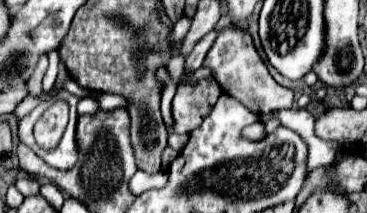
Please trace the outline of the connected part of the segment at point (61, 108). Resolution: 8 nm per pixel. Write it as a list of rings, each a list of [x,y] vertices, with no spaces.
[[[55,101],[35,125],[35,139],[41,147],[51,149],[60,141],[68,123],[69,107],[65,101]]]

